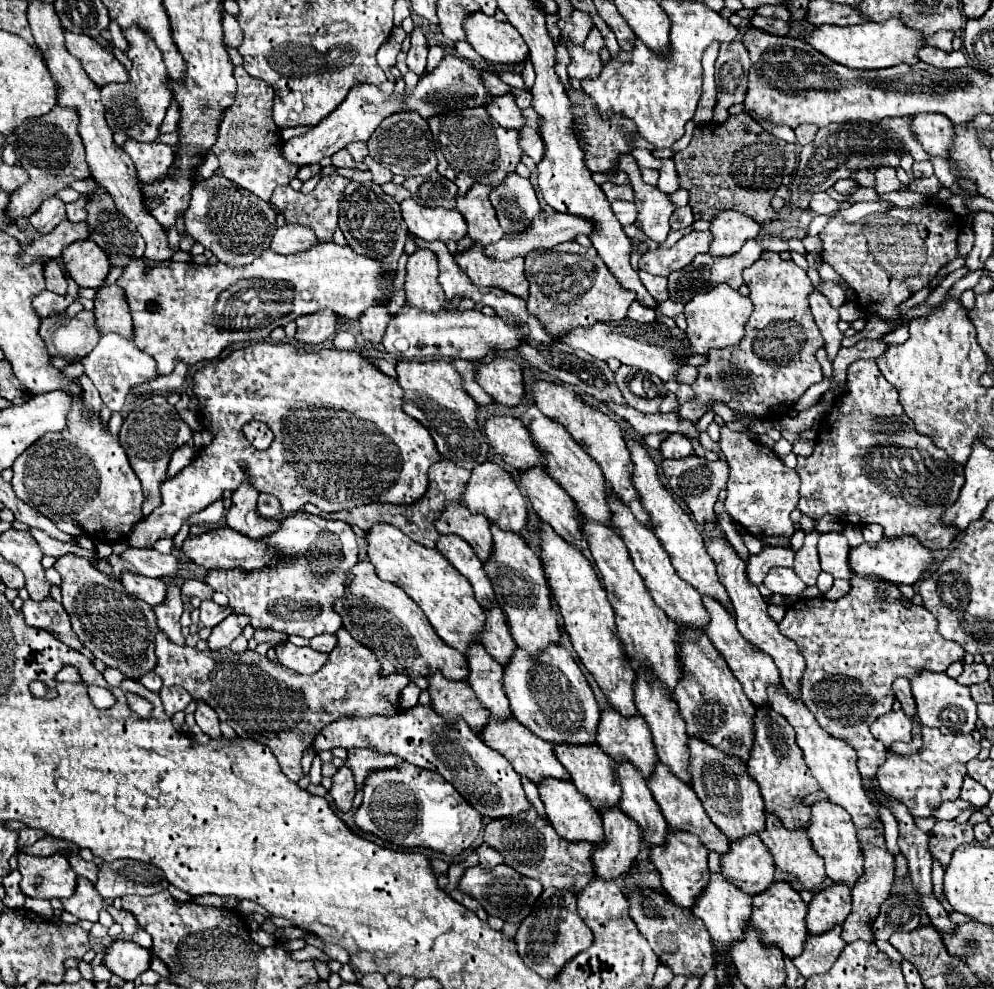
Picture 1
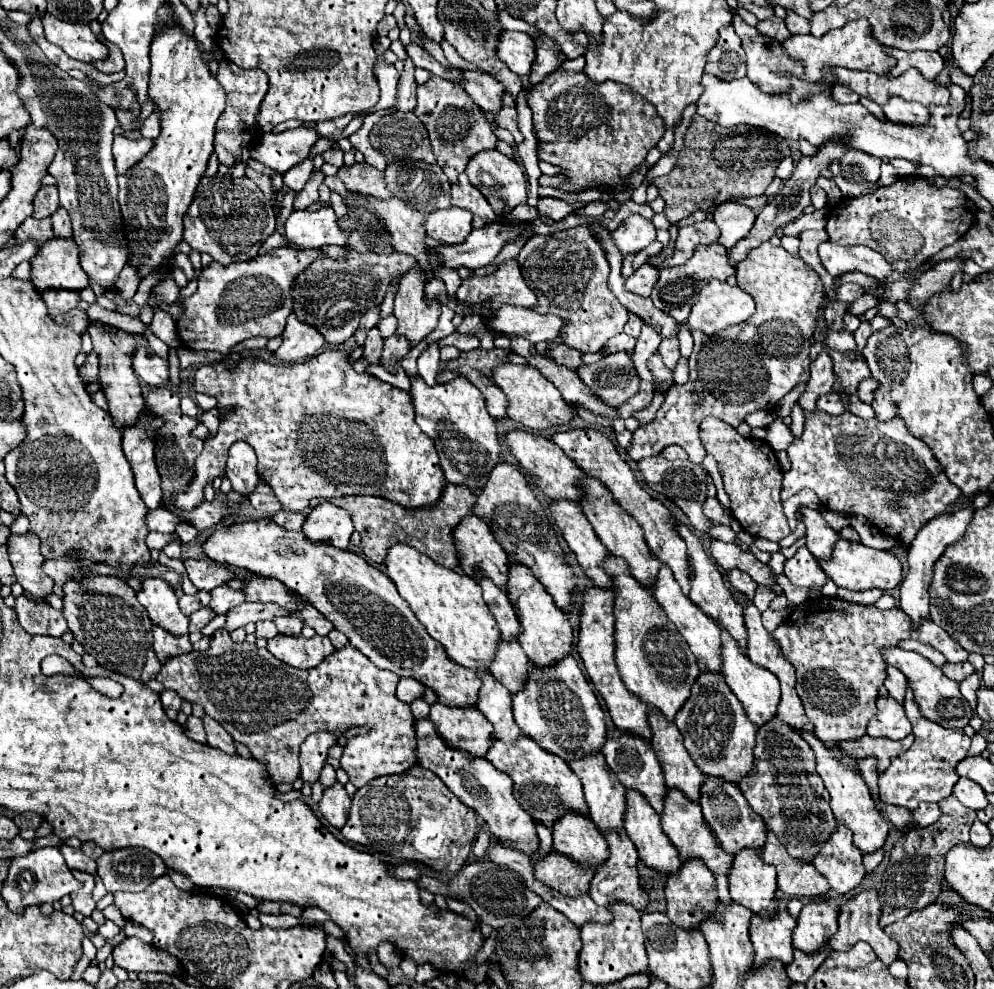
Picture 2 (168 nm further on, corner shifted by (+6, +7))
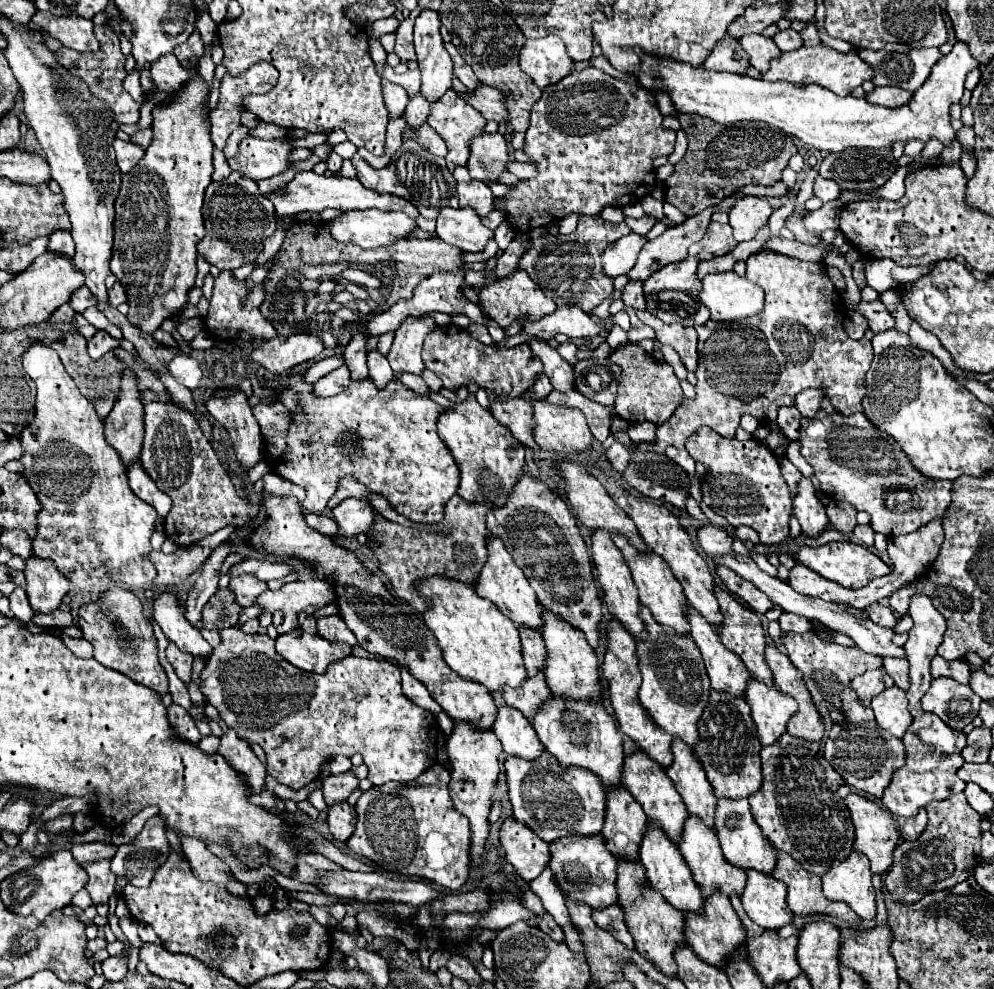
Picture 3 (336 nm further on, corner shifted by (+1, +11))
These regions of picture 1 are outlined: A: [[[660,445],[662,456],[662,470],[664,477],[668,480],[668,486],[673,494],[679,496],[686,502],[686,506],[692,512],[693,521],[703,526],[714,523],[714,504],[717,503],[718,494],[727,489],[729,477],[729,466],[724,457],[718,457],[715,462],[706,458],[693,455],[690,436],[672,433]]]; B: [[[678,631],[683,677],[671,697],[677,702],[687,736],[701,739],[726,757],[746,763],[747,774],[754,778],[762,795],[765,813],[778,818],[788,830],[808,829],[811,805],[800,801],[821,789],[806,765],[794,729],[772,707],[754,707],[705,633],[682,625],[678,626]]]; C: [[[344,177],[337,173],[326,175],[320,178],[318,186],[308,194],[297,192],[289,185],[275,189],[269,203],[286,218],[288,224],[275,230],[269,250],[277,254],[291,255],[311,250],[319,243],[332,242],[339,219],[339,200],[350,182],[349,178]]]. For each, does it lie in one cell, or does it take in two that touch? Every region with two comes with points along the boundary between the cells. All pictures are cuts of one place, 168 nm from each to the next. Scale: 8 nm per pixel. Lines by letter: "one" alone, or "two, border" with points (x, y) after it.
A: two, border (692, 455), (678, 459), (664, 460)
B: two, border (756, 707), (753, 717), (754, 741), (746, 763)
C: two, border (288, 224), (307, 225), (314, 232), (319, 242)

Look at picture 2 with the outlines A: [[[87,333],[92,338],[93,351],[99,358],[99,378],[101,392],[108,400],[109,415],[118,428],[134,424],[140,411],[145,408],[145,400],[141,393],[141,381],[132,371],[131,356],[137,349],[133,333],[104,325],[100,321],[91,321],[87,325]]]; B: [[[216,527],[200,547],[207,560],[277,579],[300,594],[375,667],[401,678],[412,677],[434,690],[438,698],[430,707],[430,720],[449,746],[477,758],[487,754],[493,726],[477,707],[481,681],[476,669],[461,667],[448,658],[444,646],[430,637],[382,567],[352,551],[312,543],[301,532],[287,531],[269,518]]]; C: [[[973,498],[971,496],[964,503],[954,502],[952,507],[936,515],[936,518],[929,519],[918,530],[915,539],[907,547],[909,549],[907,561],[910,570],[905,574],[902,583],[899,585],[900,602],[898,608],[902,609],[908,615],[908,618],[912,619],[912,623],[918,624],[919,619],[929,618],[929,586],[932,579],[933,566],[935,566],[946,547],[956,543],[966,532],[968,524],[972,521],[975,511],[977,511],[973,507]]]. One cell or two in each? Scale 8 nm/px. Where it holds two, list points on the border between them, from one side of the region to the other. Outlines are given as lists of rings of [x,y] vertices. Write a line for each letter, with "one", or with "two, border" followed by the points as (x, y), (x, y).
A: one
B: two, border (438, 697), (446, 705), (460, 708), (466, 705), (476, 706)
C: one

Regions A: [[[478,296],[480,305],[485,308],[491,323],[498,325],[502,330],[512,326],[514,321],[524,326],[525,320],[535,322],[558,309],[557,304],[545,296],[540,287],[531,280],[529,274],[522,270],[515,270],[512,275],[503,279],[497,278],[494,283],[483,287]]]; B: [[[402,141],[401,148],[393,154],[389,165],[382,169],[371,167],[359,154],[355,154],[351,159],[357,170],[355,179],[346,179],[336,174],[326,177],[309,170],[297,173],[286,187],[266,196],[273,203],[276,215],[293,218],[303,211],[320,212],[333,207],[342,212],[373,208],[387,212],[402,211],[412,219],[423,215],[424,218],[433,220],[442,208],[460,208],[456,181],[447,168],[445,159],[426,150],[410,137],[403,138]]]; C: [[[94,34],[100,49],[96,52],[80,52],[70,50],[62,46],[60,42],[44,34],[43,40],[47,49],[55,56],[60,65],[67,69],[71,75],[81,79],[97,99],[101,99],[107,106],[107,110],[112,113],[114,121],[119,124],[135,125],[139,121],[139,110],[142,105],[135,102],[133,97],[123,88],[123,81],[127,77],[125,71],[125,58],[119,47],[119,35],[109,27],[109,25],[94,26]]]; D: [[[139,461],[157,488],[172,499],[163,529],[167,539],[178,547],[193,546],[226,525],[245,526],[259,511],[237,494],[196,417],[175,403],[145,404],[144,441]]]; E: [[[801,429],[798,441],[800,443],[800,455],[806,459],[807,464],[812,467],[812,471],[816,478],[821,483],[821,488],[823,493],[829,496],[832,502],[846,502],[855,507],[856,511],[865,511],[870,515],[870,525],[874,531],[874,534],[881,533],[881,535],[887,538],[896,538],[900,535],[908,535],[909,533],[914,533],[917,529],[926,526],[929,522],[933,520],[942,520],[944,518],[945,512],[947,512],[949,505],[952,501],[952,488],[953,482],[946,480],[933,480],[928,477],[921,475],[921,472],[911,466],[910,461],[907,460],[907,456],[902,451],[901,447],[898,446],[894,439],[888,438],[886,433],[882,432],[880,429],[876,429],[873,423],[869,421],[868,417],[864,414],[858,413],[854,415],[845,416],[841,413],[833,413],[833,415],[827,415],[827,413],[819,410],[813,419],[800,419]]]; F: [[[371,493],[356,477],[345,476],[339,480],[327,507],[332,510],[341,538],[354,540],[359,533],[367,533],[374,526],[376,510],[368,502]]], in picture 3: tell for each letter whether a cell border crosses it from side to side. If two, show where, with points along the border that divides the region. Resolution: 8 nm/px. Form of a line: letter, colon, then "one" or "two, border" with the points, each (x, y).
A: one
B: two, border (355, 178), (365, 186), (379, 192), (401, 196), (420, 214)
C: one
D: one
E: one
F: two, border (367, 500), (348, 496), (341, 500), (332, 510)

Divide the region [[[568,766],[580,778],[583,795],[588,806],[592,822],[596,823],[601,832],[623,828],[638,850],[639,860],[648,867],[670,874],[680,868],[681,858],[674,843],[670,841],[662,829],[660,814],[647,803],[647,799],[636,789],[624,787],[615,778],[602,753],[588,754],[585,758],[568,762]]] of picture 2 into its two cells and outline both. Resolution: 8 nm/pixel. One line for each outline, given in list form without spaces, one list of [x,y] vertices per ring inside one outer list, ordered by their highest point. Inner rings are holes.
[[[602,753],[588,754],[585,758],[568,762],[568,766],[580,778],[583,785],[583,795],[588,806],[588,813],[592,822],[596,823],[601,832],[623,828],[623,818],[626,810],[627,788],[615,778]]]
[[[627,788],[626,810],[623,818],[623,829],[625,829],[628,838],[632,840],[636,850],[638,850],[639,860],[644,861],[648,867],[670,874],[680,868],[681,858],[674,843],[670,841],[662,829],[660,814],[654,807],[647,803],[647,799],[636,789]]]

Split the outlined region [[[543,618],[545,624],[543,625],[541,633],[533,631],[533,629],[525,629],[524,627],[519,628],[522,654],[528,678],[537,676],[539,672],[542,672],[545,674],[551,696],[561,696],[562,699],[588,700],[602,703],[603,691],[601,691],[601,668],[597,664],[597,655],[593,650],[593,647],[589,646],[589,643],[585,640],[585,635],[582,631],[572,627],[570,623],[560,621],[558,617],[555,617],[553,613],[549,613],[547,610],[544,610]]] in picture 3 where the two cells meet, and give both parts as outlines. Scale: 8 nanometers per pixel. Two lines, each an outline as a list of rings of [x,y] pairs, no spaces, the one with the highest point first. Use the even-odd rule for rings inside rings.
[[[544,610],[543,618],[545,624],[541,634],[548,651],[547,663],[543,673],[551,696],[602,703],[601,668],[597,664],[597,655],[593,647],[589,646],[589,643],[585,640],[585,635],[582,631],[572,627],[570,623],[560,621],[558,617],[547,610]]]
[[[519,628],[522,654],[528,678],[537,676],[539,672],[544,672],[548,651],[546,650],[543,636],[533,629]]]

